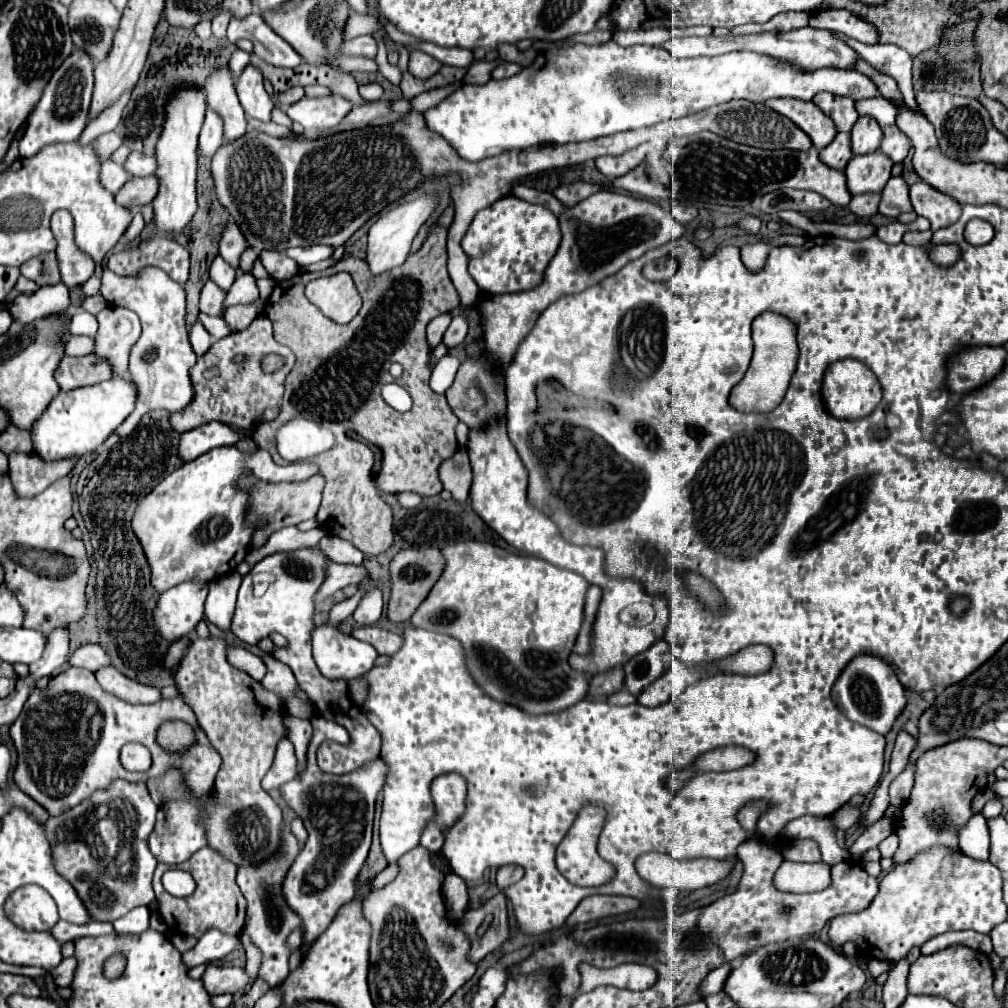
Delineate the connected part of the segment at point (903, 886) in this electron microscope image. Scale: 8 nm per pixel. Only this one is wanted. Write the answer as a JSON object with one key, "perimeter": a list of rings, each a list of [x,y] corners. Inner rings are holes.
{"perimeter":[[[934,845],[918,855],[914,855],[906,863],[894,865],[892,871],[886,873],[880,881],[880,891],[874,897],[874,903],[866,911],[854,913],[854,915],[840,915],[830,923],[830,941],[836,947],[842,947],[846,941],[854,941],[862,953],[868,953],[874,959],[904,959],[912,947],[924,945],[934,935],[946,933],[946,931],[978,931],[978,933],[990,933],[996,925],[1006,921],[1006,905],[1002,903],[1002,875],[998,867],[994,867],[990,861],[976,861],[968,857],[960,849]]]}

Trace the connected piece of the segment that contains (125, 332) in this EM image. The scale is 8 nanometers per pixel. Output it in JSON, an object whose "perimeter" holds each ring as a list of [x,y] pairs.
{"perimeter":[[[106,307],[98,313],[98,323],[100,329],[94,337],[94,355],[110,363],[112,377],[124,377],[130,347],[140,335],[140,319],[130,309]]]}

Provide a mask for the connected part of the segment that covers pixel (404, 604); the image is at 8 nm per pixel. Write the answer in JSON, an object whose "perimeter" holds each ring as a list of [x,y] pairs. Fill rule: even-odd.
{"perimeter":[[[402,549],[390,561],[390,601],[388,601],[388,621],[404,623],[418,609],[418,603],[426,599],[432,583],[438,581],[438,575],[444,571],[444,559],[440,551],[420,551],[420,549]]]}

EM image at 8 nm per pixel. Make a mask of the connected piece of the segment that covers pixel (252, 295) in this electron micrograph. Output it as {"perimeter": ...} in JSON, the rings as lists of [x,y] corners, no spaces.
{"perimeter":[[[244,273],[242,277],[238,277],[238,279],[232,283],[230,293],[226,293],[226,299],[224,299],[220,317],[224,315],[224,309],[230,307],[230,305],[236,305],[236,303],[254,303],[254,301],[258,301],[256,279],[254,279],[250,273]]]}

